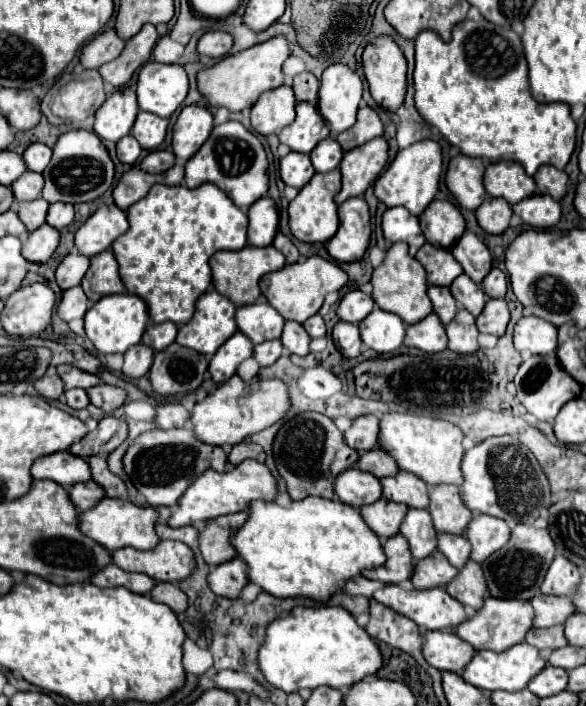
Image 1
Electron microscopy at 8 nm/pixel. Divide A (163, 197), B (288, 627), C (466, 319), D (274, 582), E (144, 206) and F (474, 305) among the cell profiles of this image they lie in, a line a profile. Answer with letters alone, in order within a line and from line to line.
A E
B
C
D
F

